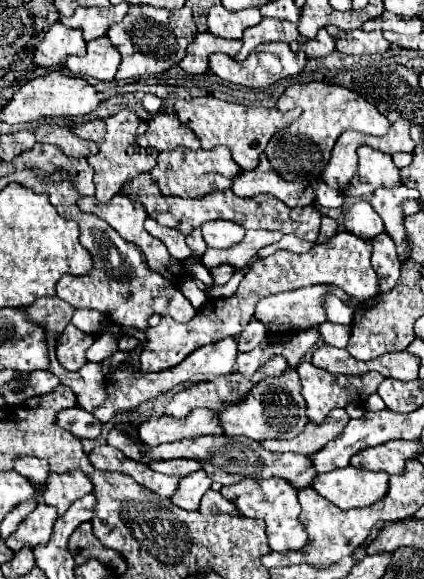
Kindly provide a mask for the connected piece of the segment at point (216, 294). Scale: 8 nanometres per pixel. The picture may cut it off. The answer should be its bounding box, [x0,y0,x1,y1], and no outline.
[206,272,244,298]

